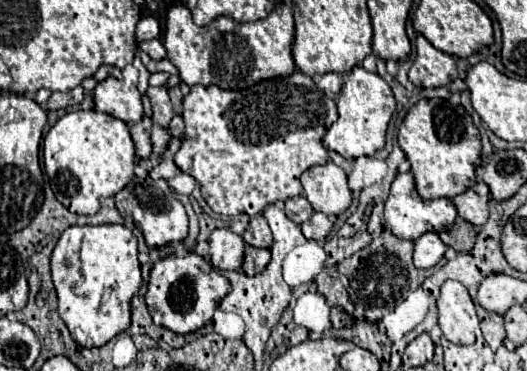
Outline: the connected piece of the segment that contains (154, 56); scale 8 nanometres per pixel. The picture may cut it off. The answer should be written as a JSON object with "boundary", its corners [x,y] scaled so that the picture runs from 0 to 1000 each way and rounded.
{"boundary":[[[288,105],[288,111],[273,111],[262,121],[269,137],[277,137],[285,148],[288,164],[304,164],[304,159],[315,159],[315,127],[307,121],[307,111],[300,105]]]}

